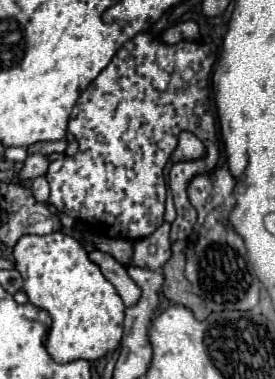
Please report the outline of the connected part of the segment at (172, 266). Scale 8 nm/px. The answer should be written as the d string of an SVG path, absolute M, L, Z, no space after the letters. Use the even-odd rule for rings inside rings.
M178 240L172 244L172 256L162 268L164 270L162 292L170 302L188 306L196 314L196 318L204 320L208 316L208 308L204 306L204 300L192 292L190 282L186 280L184 275L186 247L187 242L184 240Z

